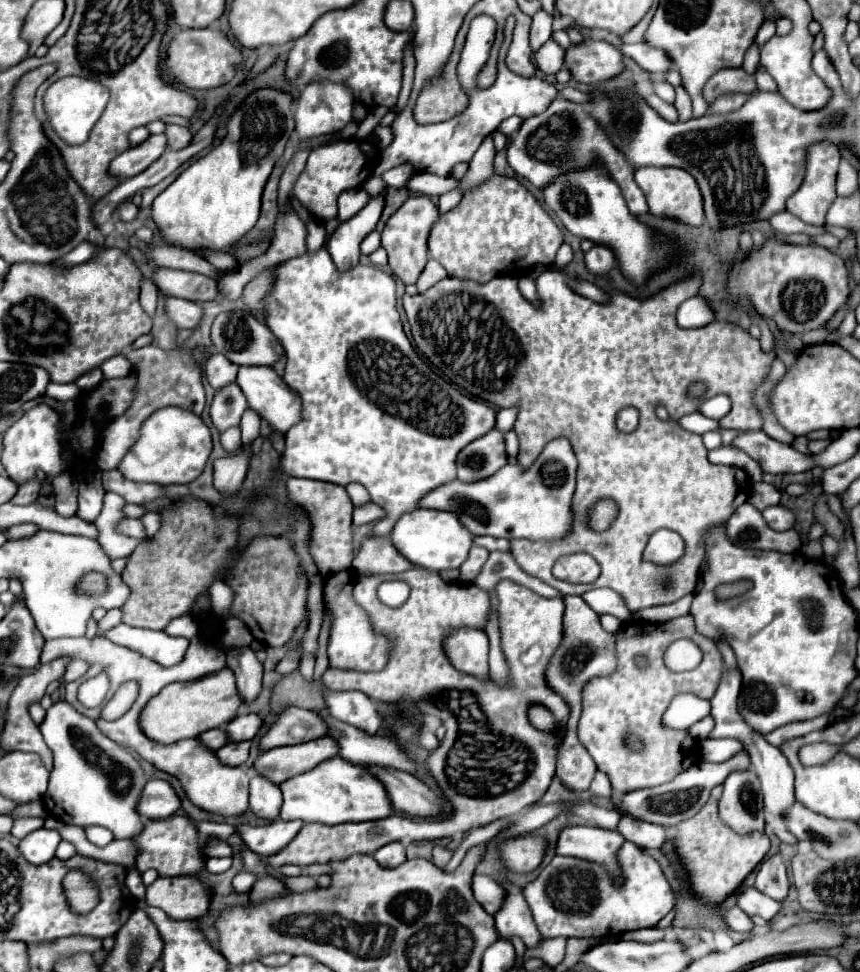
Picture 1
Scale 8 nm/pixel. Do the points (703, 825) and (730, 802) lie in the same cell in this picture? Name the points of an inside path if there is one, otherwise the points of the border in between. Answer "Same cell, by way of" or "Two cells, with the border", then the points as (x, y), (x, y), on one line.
Two cells, with the border (722, 785), (723, 793), (718, 805), (720, 817), (722, 817), (723, 822), (726, 822), (736, 833), (742, 835), (747, 835), (748, 833), (750, 834)

